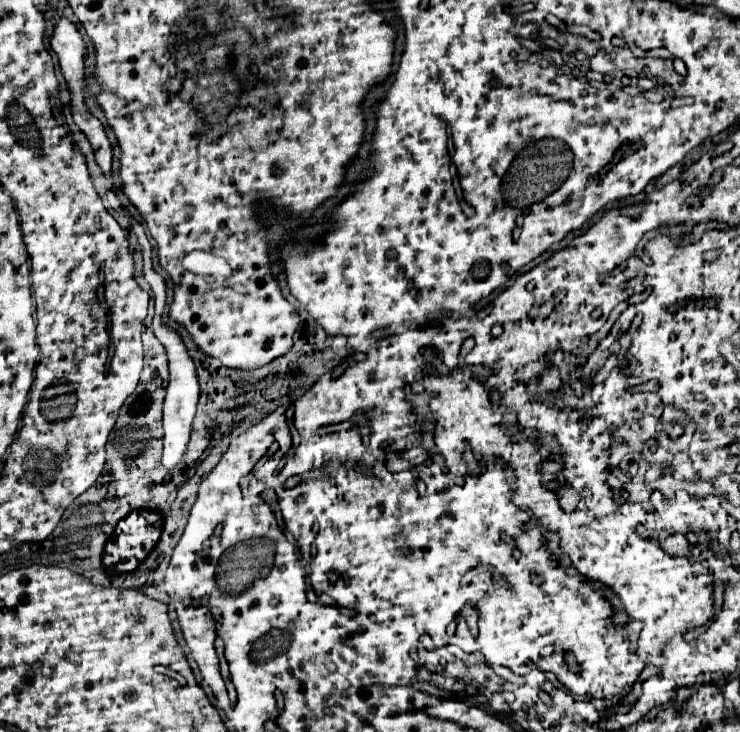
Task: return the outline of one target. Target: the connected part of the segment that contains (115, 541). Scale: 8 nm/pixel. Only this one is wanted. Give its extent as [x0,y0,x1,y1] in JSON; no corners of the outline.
[103,509,163,575]

